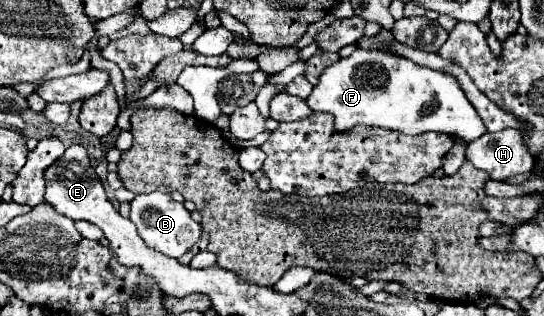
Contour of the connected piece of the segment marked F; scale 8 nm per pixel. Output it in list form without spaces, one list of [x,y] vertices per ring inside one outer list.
[[[359,47],[349,57],[335,61],[321,73],[319,83],[313,87],[305,103],[311,111],[333,113],[337,131],[367,125],[401,131],[405,135],[439,131],[465,141],[473,141],[487,131],[453,75],[421,67],[399,55]]]

